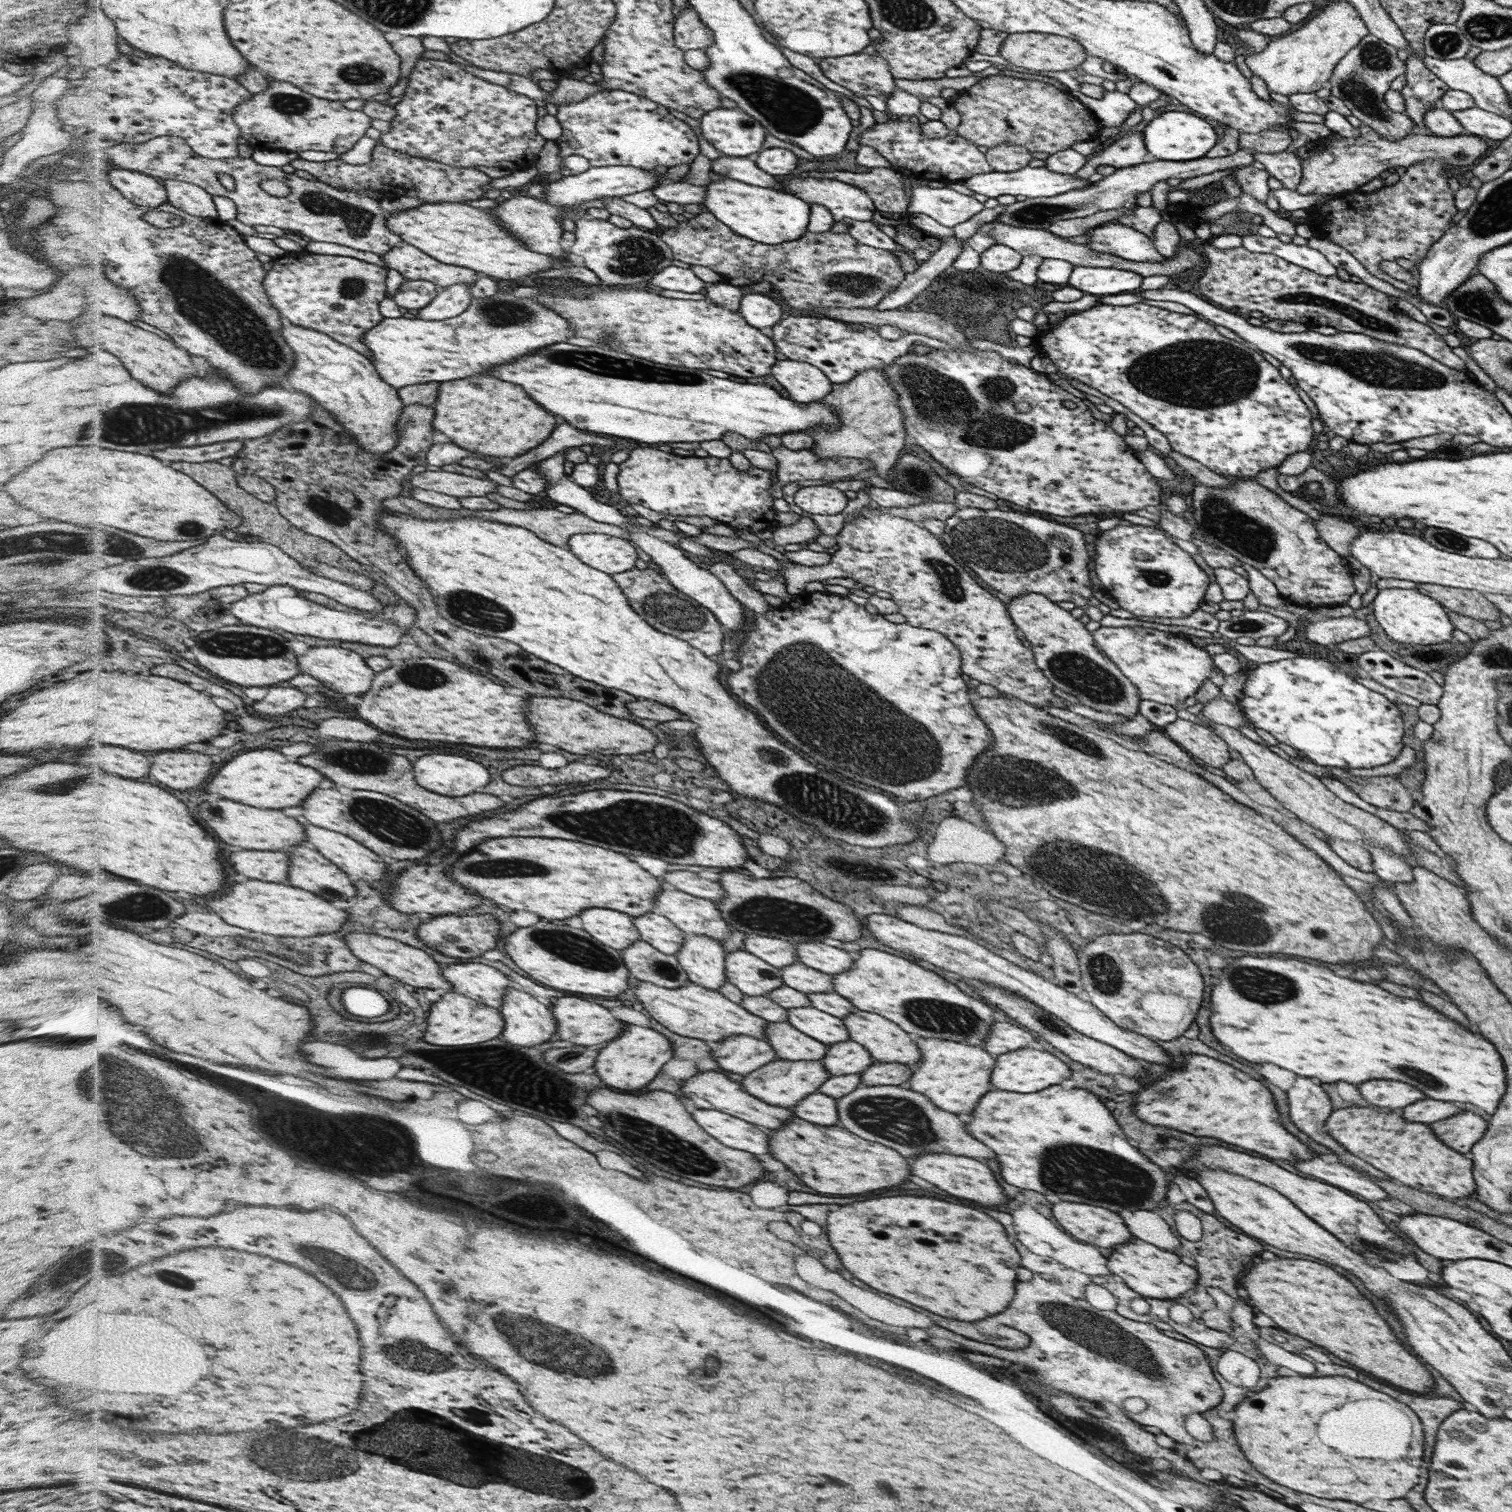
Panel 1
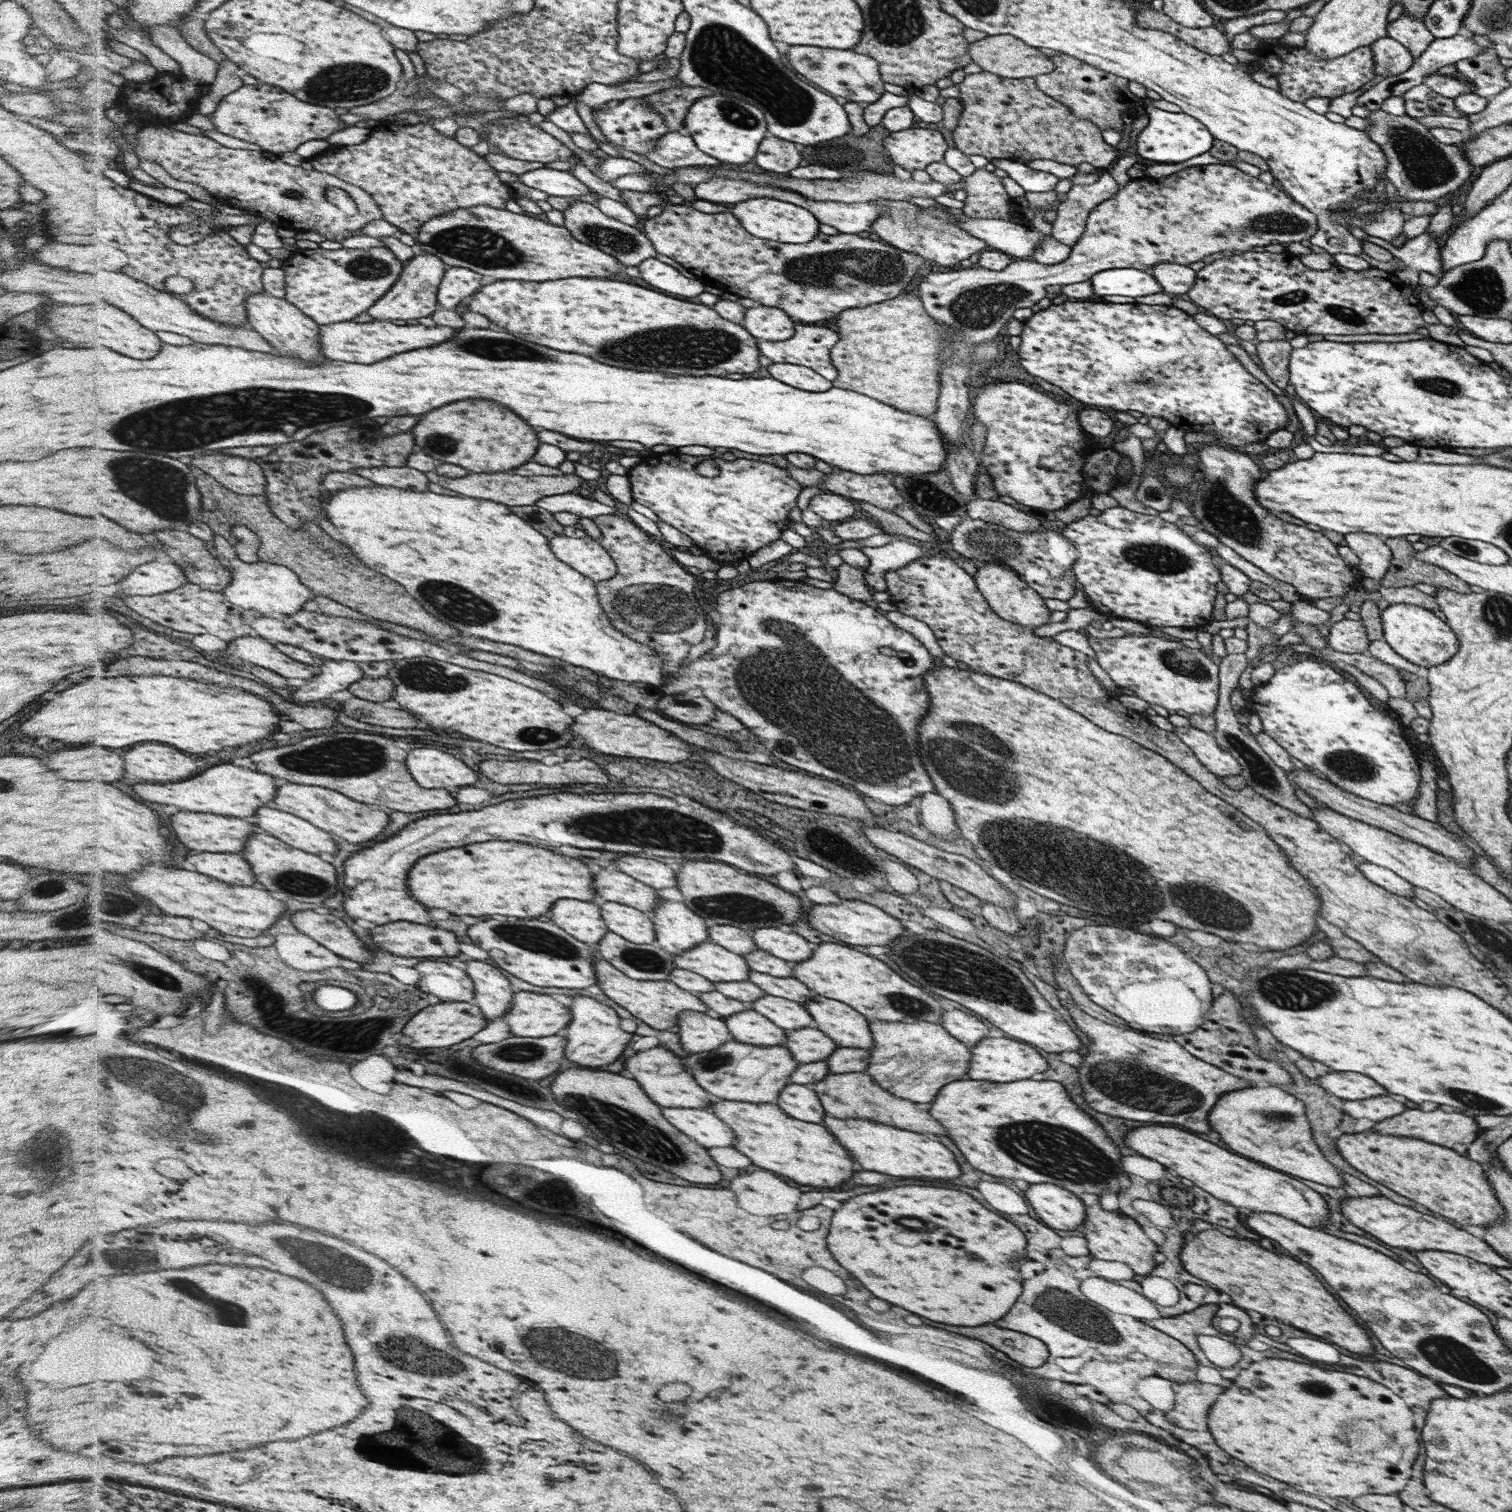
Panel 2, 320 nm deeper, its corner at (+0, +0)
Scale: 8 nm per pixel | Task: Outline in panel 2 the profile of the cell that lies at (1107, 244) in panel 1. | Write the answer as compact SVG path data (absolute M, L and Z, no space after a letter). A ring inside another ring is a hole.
M1174 262L1157 264L1150 274L1163 286L1163 292L1173 297L1186 294L1195 285L1198 276L1192 268Z

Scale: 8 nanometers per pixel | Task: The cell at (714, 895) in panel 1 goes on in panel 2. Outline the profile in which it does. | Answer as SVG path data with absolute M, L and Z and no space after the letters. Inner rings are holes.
M622 855L614 860L614 864L620 867L620 870L658 890L671 886L677 887L677 878L674 868L670 865L649 859L640 855Z

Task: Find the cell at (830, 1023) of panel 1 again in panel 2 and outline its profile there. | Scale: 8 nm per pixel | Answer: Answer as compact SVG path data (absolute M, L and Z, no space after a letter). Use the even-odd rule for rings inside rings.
M765 994L762 998L751 1003L751 1008L766 1015L776 1026L784 1031L816 1028L813 1015L801 1003L792 1002L791 999L775 997Z

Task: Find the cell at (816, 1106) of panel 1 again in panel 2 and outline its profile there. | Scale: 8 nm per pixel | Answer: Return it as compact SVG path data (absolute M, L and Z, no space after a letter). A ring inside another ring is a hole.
M788 1083L776 1100L778 1106L784 1106L792 1118L816 1124L823 1124L825 1110L817 1092L808 1085Z

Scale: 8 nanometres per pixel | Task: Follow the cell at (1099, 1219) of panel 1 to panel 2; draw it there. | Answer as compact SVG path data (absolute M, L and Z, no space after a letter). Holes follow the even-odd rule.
M1050 1183L1031 1184L1024 1191L1030 1208L1048 1228L1056 1231L1080 1229L1087 1209L1080 1197L1064 1187Z

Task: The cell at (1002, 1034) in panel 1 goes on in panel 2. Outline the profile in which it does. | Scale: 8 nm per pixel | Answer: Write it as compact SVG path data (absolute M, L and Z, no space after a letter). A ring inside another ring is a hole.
M950 1010L943 1014L941 1025L971 1048L989 1036L990 1028L984 1023L976 1016L966 1014L962 1010Z

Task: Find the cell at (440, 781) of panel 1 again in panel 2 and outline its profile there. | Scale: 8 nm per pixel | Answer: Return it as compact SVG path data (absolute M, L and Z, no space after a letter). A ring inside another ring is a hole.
M416 748L408 756L408 766L412 766L415 781L428 789L445 789L448 786L468 786L474 784L476 772L470 770L462 760L434 748Z

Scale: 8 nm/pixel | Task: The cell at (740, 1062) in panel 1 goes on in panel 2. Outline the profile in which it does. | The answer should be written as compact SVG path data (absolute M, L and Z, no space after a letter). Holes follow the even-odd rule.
M683 1010L677 1018L676 1032L681 1045L690 1053L711 1051L733 1040L723 1018L715 1015Z

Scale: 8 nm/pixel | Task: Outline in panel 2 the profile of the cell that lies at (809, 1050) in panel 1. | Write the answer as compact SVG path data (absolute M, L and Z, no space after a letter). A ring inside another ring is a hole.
M746 1009L723 1018L734 1041L754 1046L780 1046L787 1042L784 1028L776 1026L766 1015Z

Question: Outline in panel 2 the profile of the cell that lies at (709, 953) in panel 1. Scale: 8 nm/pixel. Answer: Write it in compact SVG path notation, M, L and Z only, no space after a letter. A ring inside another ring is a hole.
M660 900L651 918L655 920L655 940L673 956L710 940L707 920L682 902Z

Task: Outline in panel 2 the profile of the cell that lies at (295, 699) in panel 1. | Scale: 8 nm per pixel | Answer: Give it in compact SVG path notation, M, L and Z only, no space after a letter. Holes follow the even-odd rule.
M326 659L319 668L320 675L308 681L310 686L301 687L302 690L299 688L296 692L296 698L300 703L324 703L336 692L347 690L352 683L362 679L363 675L359 664L348 660ZM304 690L310 690L310 694L306 694Z

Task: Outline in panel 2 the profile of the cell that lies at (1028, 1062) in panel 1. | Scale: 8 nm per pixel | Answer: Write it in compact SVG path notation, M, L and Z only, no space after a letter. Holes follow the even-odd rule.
M984 1037L978 1044L970 1048L972 1052L972 1074L968 1078L972 1080L990 1080L990 1082L1004 1082L1004 1080L1022 1081L1044 1072L1048 1068L1047 1060L1040 1055L1033 1045L1007 1037Z

